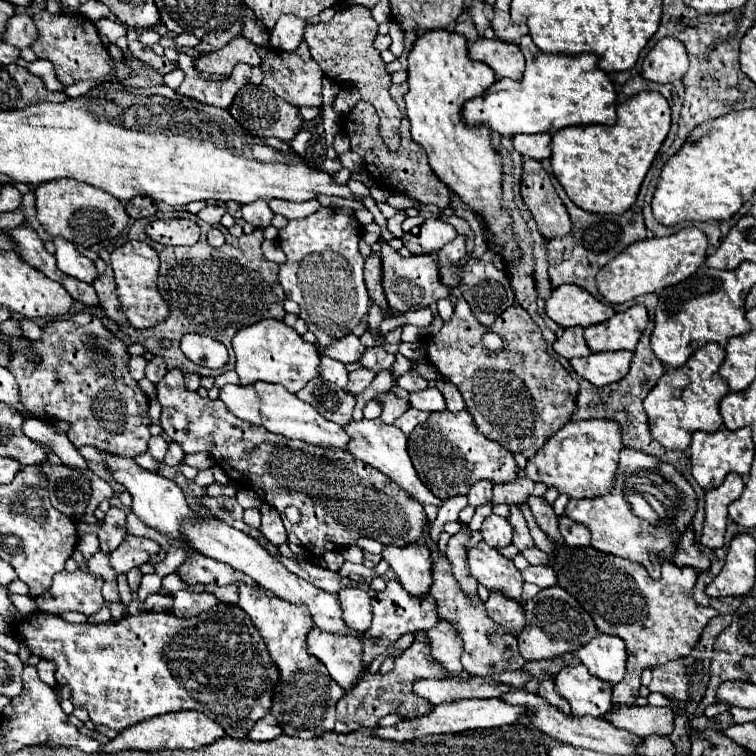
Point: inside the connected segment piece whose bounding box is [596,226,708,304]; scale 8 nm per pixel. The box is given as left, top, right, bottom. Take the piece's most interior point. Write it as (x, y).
(647, 266)

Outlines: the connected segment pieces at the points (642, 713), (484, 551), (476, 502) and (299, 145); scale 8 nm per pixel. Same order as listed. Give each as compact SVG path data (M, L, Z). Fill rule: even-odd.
M620 706L620 710L610 710L604 718L616 728L624 728L640 738L648 738L652 734L670 736L674 730L674 710L670 706Z
M480 542L476 548L468 550L468 566L472 576L482 586L486 586L490 592L504 594L506 598L518 602L520 610L524 610L524 602L520 598L524 580L512 560L498 554L486 542Z
M476 482L476 486L472 486L472 490L468 492L468 504L472 504L474 508L484 506L492 500L492 482Z
M324 78L322 98L324 98L322 122L318 126L300 130L296 138L290 142L290 146L306 160L308 166L324 170L328 174L336 174L342 168L342 164L332 144L334 144L334 134L340 130L338 126L340 118L332 110L336 98L336 84L330 78Z

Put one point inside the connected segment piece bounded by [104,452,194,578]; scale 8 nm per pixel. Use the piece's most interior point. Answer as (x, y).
(159, 502)

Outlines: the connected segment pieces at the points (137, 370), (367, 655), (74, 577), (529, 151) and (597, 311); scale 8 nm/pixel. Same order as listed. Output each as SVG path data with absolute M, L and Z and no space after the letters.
M132 356L128 360L128 372L132 376L132 380L142 380L144 378L144 368L146 368L146 360L142 356Z
M388 580L386 590L378 592L376 598L372 600L372 608L374 608L374 618L372 618L372 626L366 632L368 638L374 640L364 640L362 642L362 666L370 666L372 660L380 654L384 654L386 648L390 648L400 636L408 634L408 632L416 632L416 630L430 630L432 626L436 626L440 622L438 612L436 612L436 600L432 600L430 596L424 598L412 598L398 580Z
M58 572L48 594L36 598L38 610L46 614L62 614L66 610L82 612L86 616L96 614L104 600L102 600L102 584L104 580L96 574L88 572Z
M516 134L514 136L514 150L526 158L534 160L544 160L552 156L552 146L550 146L550 134Z
M564 284L558 286L546 300L546 316L562 328L592 326L614 316L610 304L596 300L584 288Z

